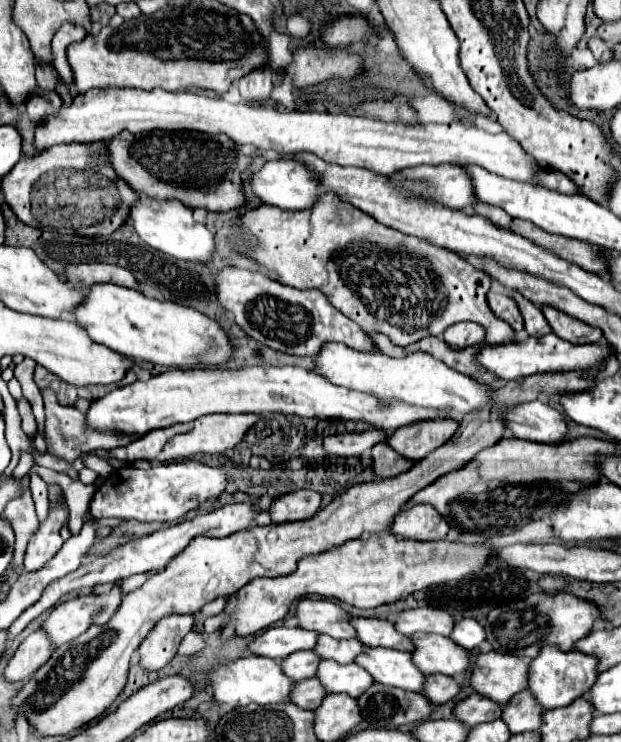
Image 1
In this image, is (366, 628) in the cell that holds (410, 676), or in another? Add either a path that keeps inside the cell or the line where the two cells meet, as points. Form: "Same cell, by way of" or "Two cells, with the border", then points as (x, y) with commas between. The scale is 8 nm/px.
Two cells, with the border (368, 648), (384, 647), (398, 649), (399, 651), (404, 652), (412, 652)

